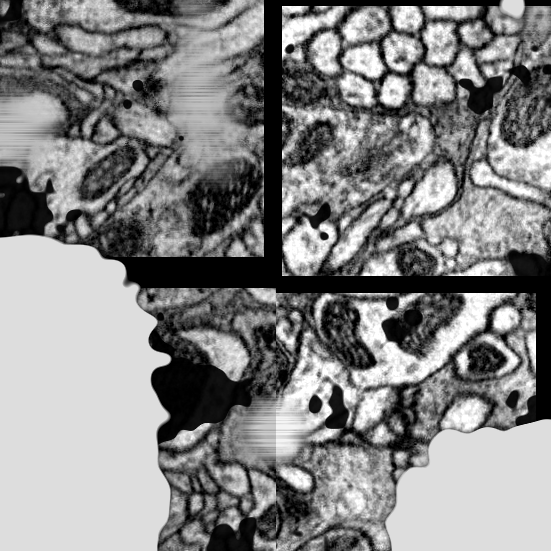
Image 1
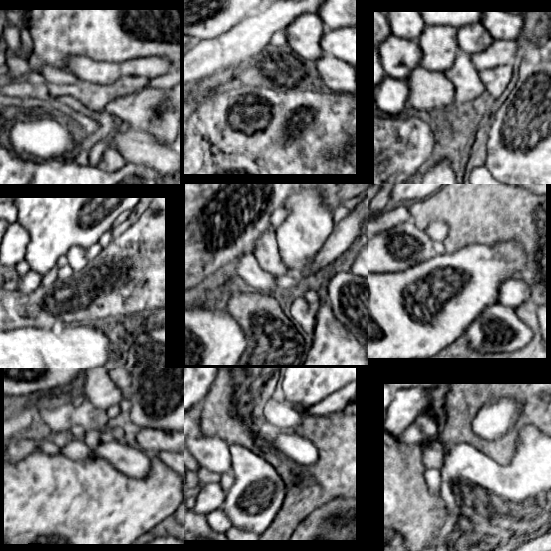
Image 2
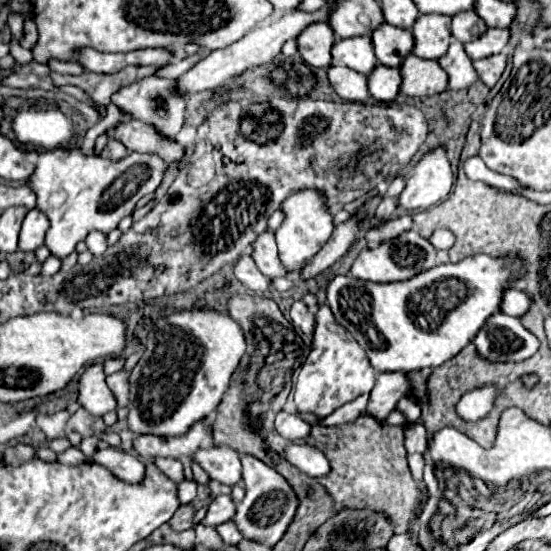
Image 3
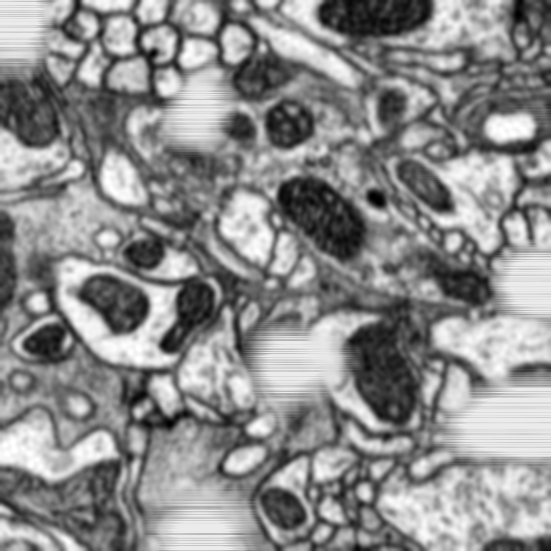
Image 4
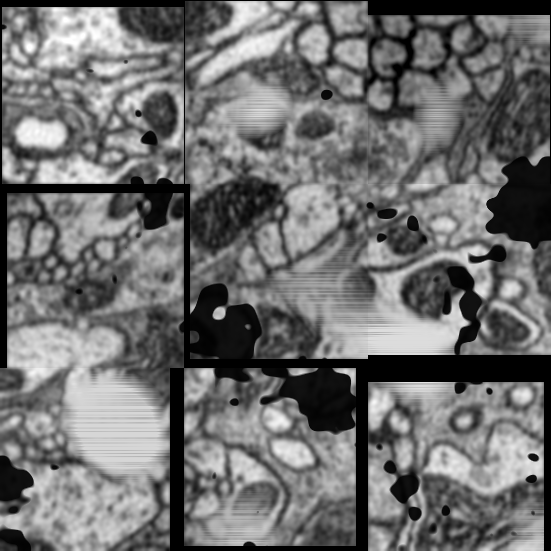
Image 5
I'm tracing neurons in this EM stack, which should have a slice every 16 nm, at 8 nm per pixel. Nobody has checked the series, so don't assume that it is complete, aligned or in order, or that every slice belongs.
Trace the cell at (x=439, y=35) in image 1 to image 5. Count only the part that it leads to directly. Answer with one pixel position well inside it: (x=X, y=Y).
(x=429, y=49)

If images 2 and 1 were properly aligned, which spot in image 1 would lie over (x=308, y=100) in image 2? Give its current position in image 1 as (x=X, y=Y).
(x=326, y=116)

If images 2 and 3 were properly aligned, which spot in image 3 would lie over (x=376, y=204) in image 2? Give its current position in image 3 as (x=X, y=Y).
(x=381, y=214)

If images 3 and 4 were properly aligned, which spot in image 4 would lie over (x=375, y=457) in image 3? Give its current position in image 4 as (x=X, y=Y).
(x=175, y=457)

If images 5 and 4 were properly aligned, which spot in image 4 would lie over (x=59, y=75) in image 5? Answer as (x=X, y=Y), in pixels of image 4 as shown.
(x=492, y=69)

